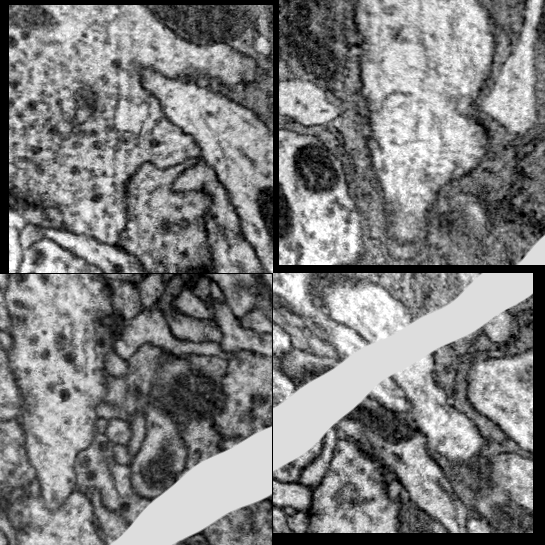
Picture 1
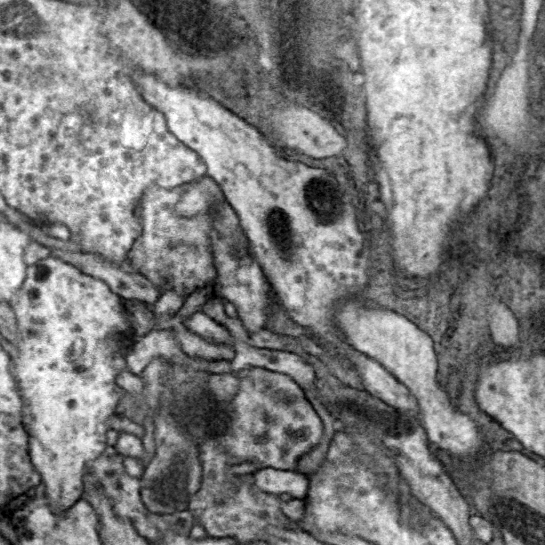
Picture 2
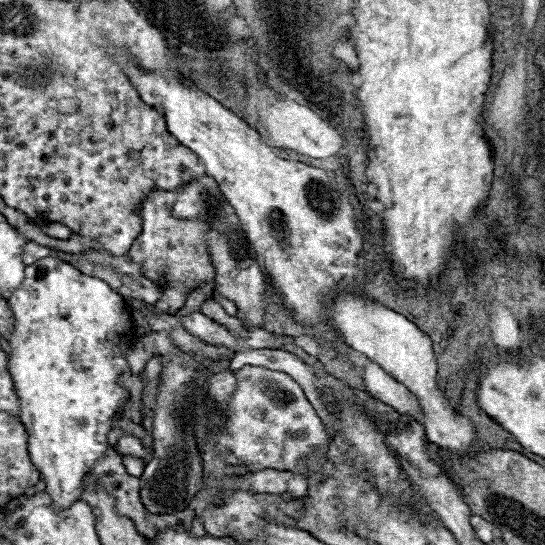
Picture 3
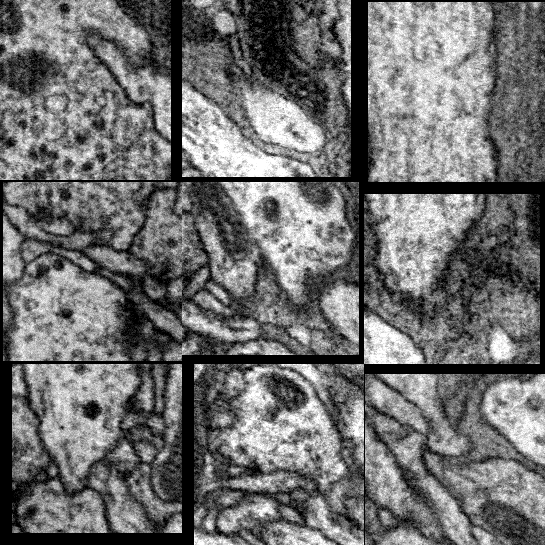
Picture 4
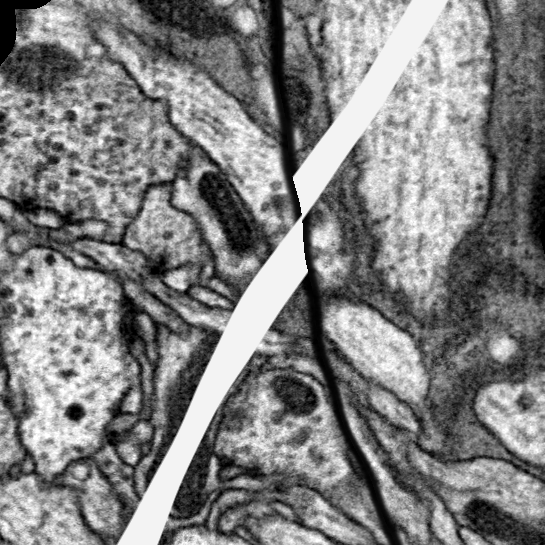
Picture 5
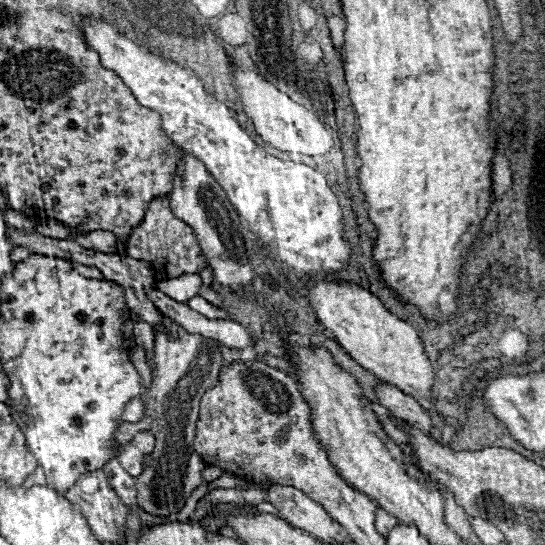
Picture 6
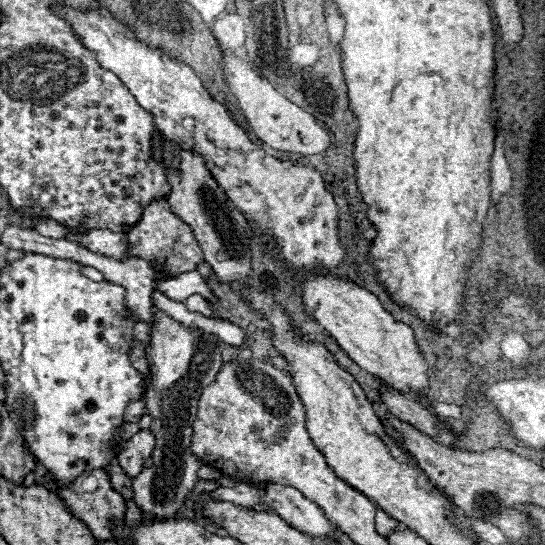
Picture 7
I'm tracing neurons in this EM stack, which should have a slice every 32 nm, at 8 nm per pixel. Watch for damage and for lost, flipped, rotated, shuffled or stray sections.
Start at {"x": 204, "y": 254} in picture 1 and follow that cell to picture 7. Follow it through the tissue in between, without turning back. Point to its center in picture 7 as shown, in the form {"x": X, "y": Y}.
{"x": 161, "y": 239}

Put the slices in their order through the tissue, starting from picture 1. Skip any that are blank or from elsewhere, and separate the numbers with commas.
1, 2, 3, 4, 5, 6, 7

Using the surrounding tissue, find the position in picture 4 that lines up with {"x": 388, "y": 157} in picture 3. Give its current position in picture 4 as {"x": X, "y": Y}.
{"x": 392, "y": 159}

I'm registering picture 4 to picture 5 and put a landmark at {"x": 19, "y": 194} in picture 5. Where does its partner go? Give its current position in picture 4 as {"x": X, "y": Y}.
{"x": 32, "y": 203}

